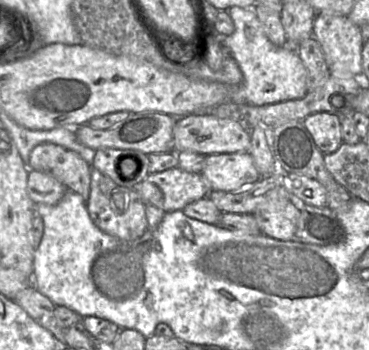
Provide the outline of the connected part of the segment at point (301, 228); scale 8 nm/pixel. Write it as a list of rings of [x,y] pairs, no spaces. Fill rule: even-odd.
[[[304,204],[300,210],[294,240],[324,246],[339,243],[344,237],[344,228],[334,210],[328,206]]]

